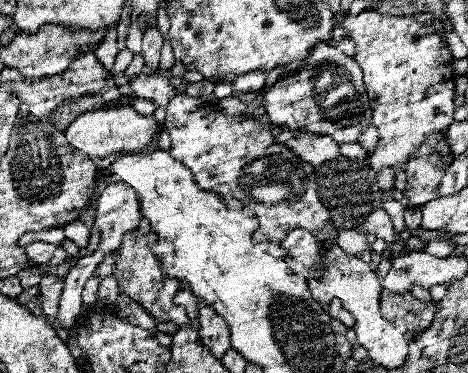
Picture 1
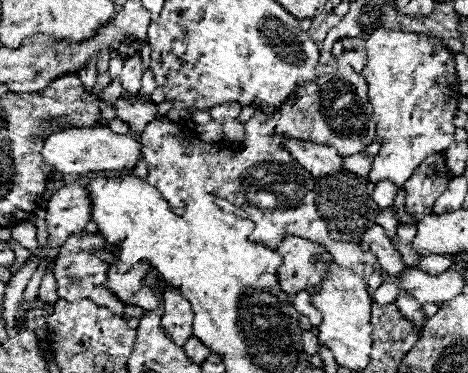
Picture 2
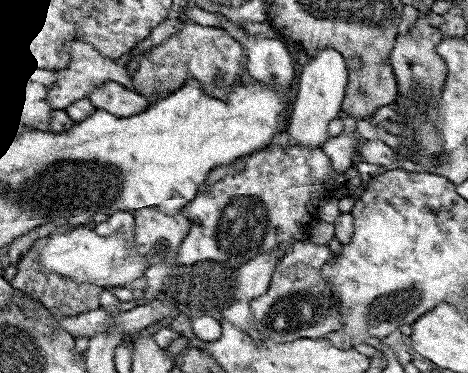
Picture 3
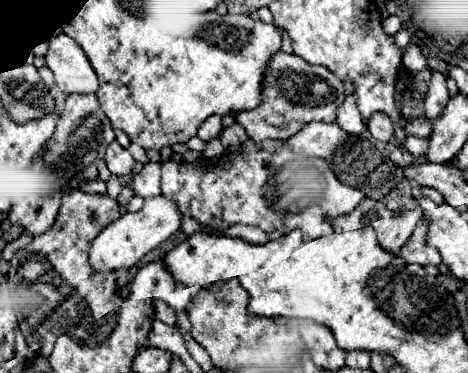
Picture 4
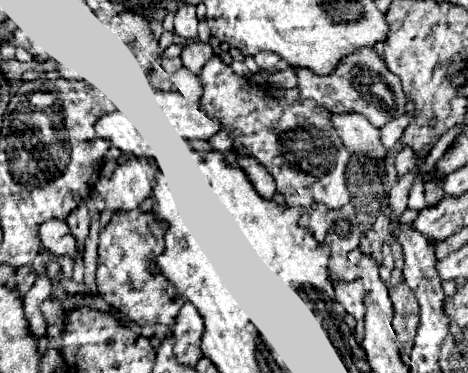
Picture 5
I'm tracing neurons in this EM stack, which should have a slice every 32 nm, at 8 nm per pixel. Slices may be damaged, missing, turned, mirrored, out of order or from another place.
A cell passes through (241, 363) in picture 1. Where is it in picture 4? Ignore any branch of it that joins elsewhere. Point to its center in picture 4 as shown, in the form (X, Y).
(355, 359)

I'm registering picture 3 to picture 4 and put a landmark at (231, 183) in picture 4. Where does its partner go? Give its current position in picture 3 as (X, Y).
(293, 195)

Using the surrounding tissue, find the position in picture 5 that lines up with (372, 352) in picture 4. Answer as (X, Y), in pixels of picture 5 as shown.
(222, 372)

